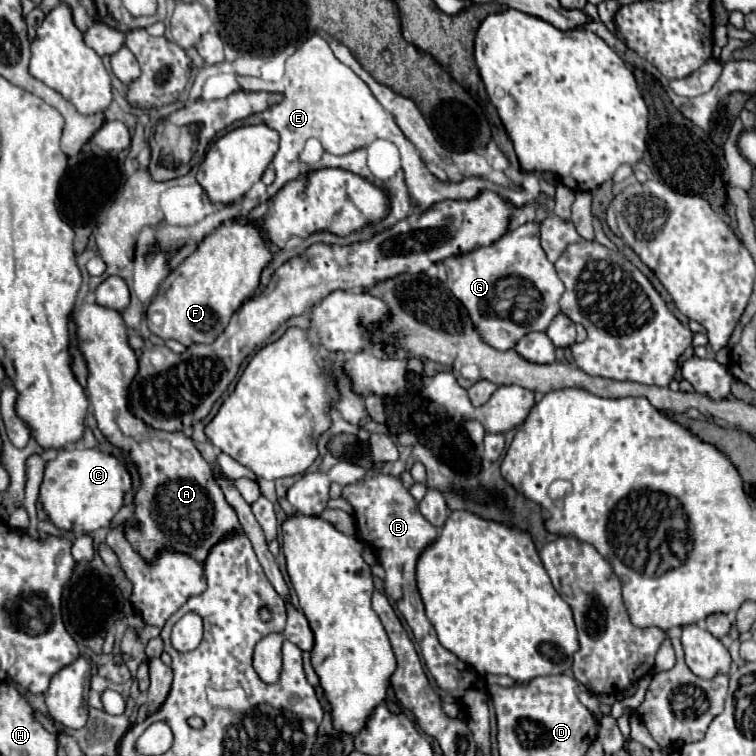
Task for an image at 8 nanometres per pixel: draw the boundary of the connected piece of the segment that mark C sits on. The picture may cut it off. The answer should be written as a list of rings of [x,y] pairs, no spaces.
[[[73,448],[61,450],[57,458],[45,464],[39,502],[55,528],[73,534],[89,534],[97,528],[109,526],[113,516],[123,506],[123,498],[129,488],[131,476],[115,456],[109,456],[97,448]]]

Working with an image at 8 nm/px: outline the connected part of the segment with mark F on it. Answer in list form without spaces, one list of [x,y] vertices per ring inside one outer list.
[[[233,220],[221,224],[163,280],[147,310],[149,330],[163,340],[173,338],[185,346],[215,342],[225,330],[231,314],[253,296],[259,286],[261,270],[269,262],[269,242],[261,238],[255,224],[235,224]]]

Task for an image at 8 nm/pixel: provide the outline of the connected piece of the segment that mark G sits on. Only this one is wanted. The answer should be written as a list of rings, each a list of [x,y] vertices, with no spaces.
[[[527,222],[503,234],[491,246],[483,246],[483,248],[477,248],[477,250],[459,254],[459,256],[451,256],[443,264],[447,268],[449,290],[463,302],[463,306],[467,308],[471,316],[473,326],[477,326],[477,332],[481,334],[481,338],[485,338],[485,344],[497,350],[515,348],[515,344],[529,332],[545,332],[551,320],[559,314],[559,298],[565,292],[565,286],[559,280],[553,264],[547,260],[539,244],[537,222]]]

